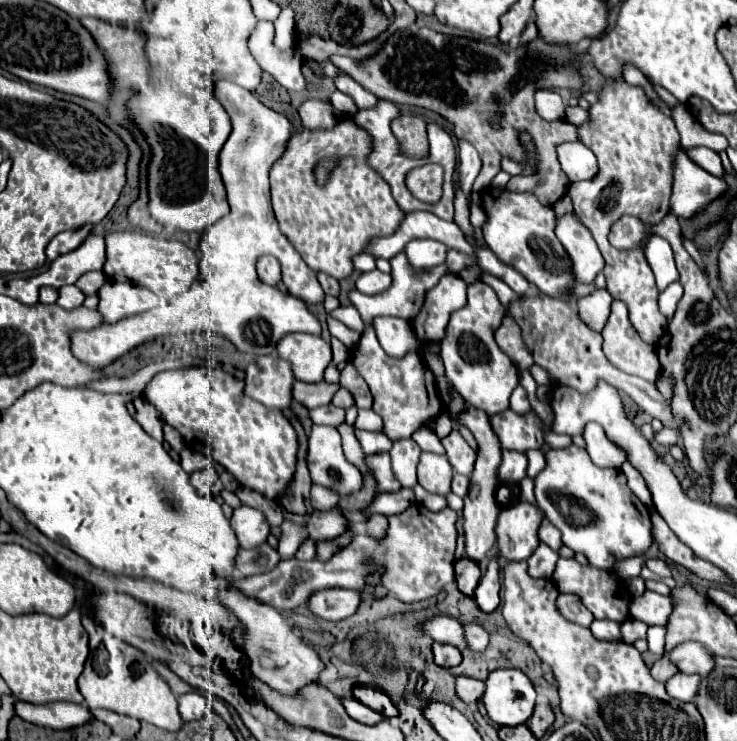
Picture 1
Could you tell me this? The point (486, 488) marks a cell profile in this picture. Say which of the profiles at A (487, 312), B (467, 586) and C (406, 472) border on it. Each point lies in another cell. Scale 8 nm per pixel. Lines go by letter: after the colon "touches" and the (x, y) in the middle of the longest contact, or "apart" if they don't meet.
A: touches (478, 407)
B: touches (472, 561)
C: apart

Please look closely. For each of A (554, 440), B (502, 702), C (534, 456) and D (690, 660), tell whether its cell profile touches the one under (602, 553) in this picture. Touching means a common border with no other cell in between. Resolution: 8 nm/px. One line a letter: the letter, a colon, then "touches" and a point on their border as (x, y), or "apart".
A: touches (560, 448)
B: apart
C: touches (544, 465)
D: apart

